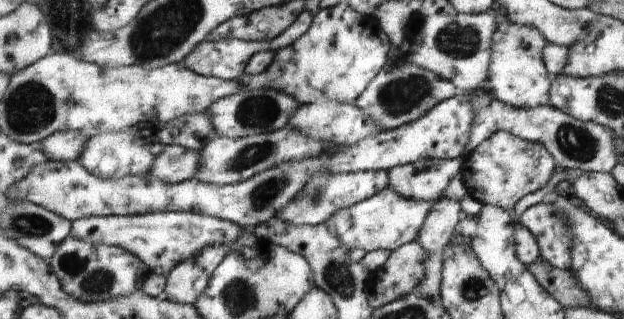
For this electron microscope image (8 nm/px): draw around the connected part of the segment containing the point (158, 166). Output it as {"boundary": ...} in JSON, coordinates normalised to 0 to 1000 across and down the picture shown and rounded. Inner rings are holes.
{"boundary":[[[282,451],[264,455],[263,473],[252,492],[250,511],[231,555],[253,558],[272,577],[288,574],[311,558],[319,520],[319,480],[295,467]]]}

